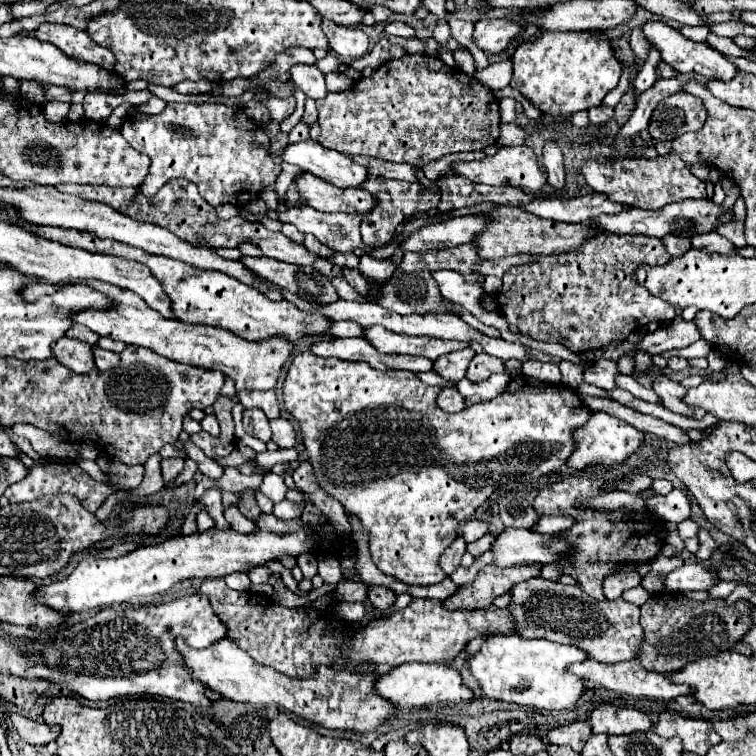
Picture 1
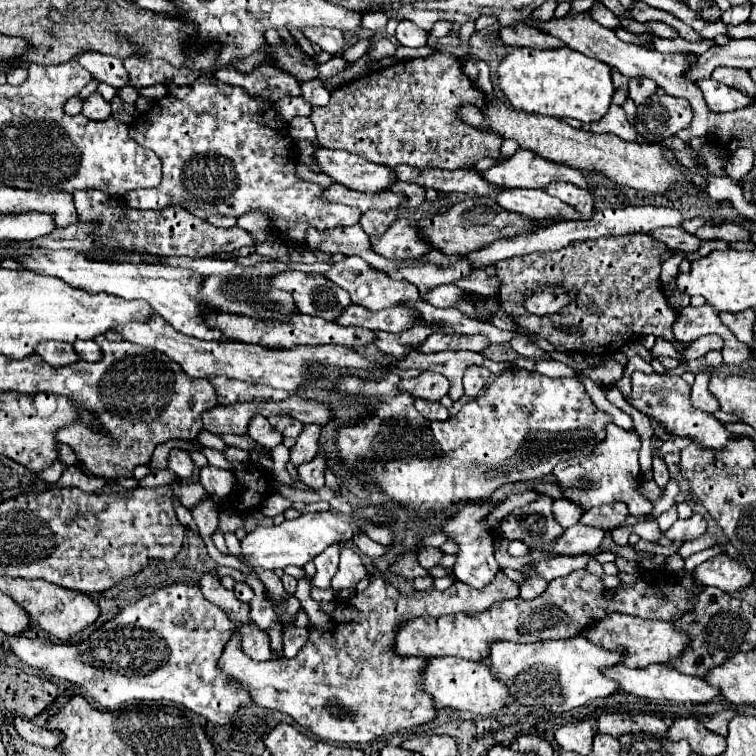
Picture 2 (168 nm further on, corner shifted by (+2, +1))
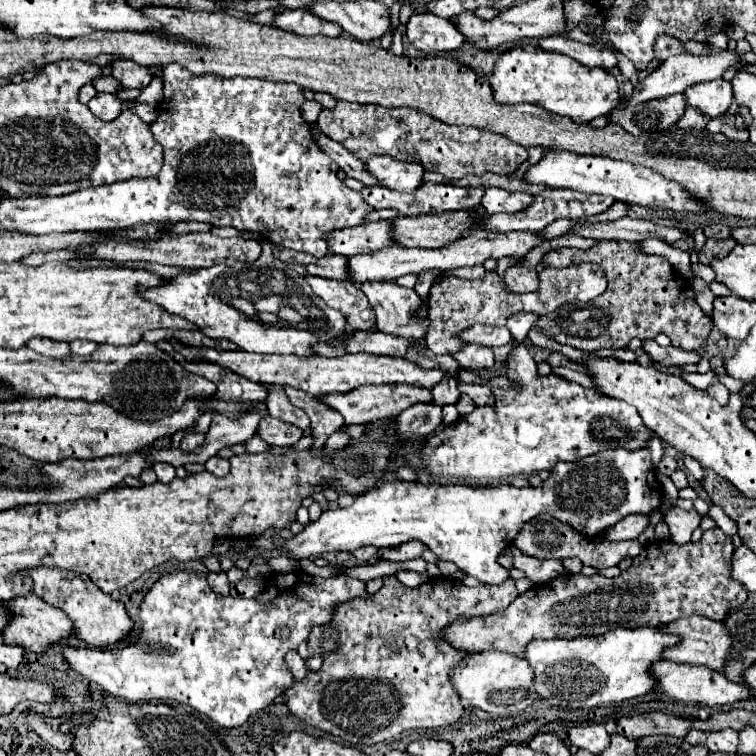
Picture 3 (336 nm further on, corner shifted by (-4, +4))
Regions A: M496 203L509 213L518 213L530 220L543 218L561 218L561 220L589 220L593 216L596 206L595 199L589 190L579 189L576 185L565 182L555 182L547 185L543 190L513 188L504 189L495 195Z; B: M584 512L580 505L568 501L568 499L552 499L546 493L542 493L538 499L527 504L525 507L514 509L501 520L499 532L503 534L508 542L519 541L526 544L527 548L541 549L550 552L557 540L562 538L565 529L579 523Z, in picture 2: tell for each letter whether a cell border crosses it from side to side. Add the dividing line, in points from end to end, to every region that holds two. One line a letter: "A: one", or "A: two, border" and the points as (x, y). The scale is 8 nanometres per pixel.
A: two, border (542, 190), (571, 207), (580, 218)
B: two, border (553, 500), (551, 514), (564, 529)

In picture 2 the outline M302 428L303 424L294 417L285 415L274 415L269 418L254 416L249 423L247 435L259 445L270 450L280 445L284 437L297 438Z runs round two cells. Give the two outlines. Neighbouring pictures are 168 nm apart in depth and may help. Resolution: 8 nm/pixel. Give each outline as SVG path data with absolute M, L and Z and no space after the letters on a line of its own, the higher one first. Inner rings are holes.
M274 415L268 418L270 425L273 425L274 429L282 433L284 437L297 438L302 431L303 424L300 421L294 419L294 417L287 417L285 415Z
M254 416L250 421L247 435L268 450L280 445L284 439L282 433L270 425L268 418L261 416Z

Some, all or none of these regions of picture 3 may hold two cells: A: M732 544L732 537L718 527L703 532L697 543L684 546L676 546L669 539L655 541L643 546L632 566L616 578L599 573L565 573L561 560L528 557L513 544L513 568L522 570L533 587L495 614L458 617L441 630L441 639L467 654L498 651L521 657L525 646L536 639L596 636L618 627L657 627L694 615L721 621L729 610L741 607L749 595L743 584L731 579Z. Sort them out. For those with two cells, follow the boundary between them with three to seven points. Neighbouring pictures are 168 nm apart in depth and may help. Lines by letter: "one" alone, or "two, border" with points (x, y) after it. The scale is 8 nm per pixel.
A: two, border (565, 574), (560, 574), (547, 582), (533, 585)

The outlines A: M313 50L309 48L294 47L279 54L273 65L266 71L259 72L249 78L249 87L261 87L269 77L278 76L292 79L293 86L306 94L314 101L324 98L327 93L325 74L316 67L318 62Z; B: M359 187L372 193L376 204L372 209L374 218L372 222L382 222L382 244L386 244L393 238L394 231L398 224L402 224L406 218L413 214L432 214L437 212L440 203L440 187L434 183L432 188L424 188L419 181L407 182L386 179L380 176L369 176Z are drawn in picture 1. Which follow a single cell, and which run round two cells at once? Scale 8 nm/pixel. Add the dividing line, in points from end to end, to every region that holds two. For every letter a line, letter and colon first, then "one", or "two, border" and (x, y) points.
A: two, border (315, 65), (296, 63), (289, 70), (289, 78)
B: one

